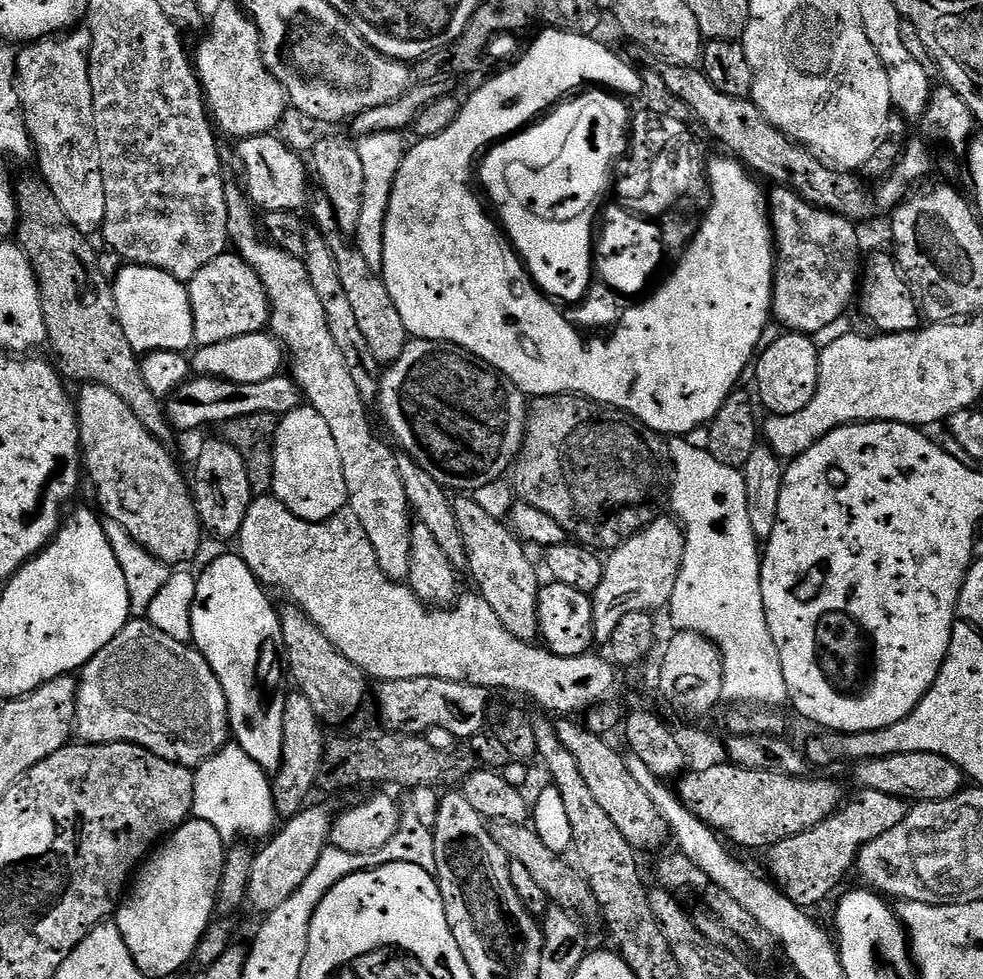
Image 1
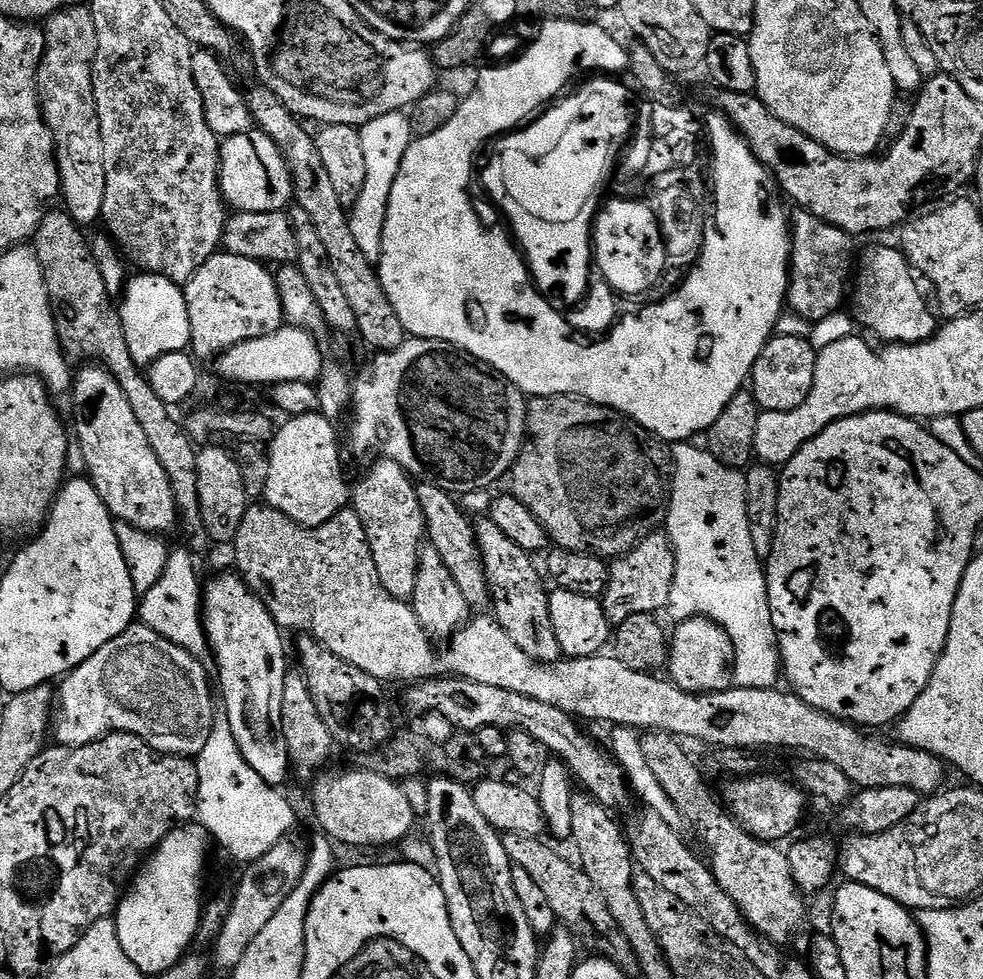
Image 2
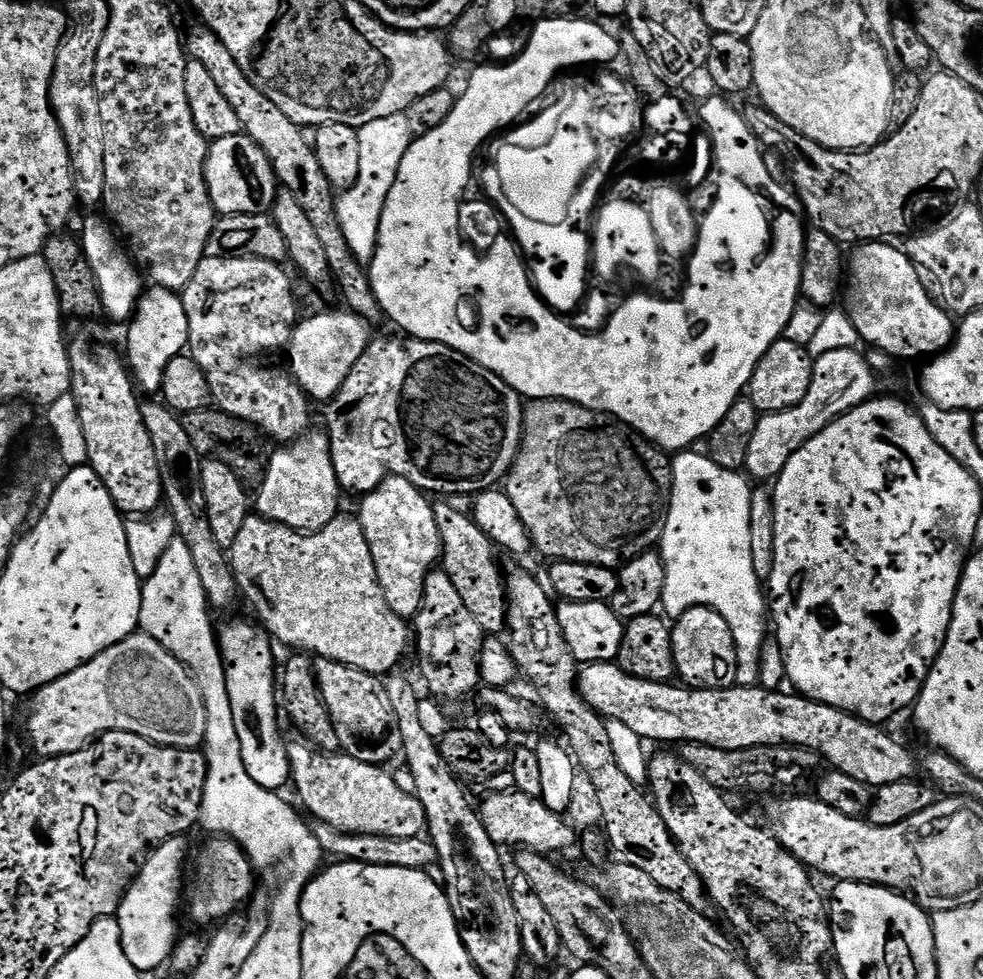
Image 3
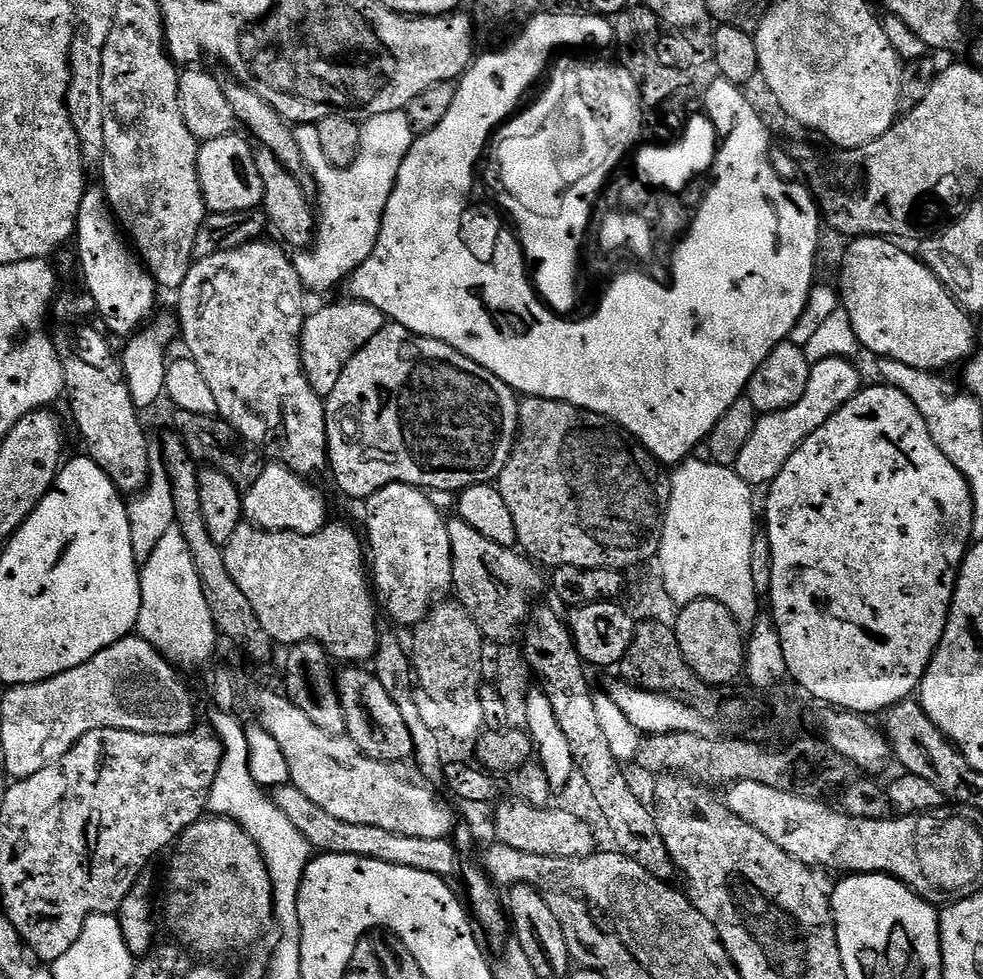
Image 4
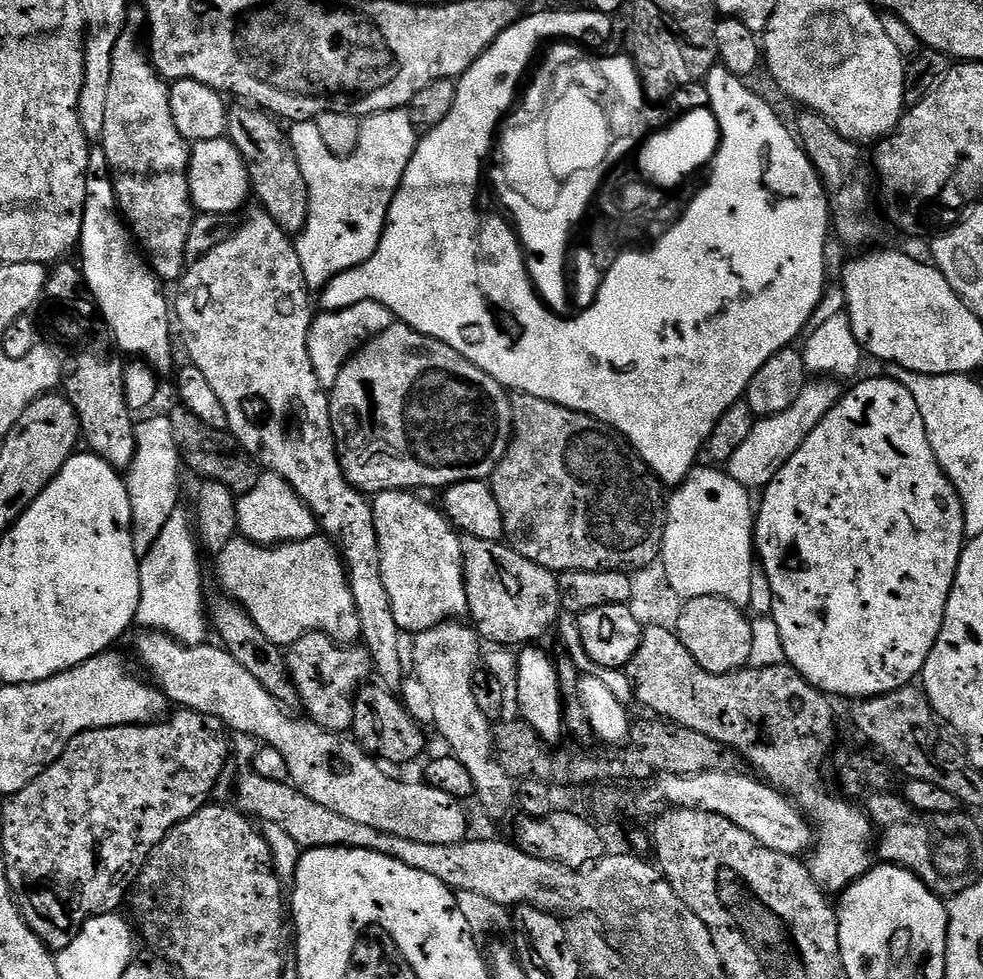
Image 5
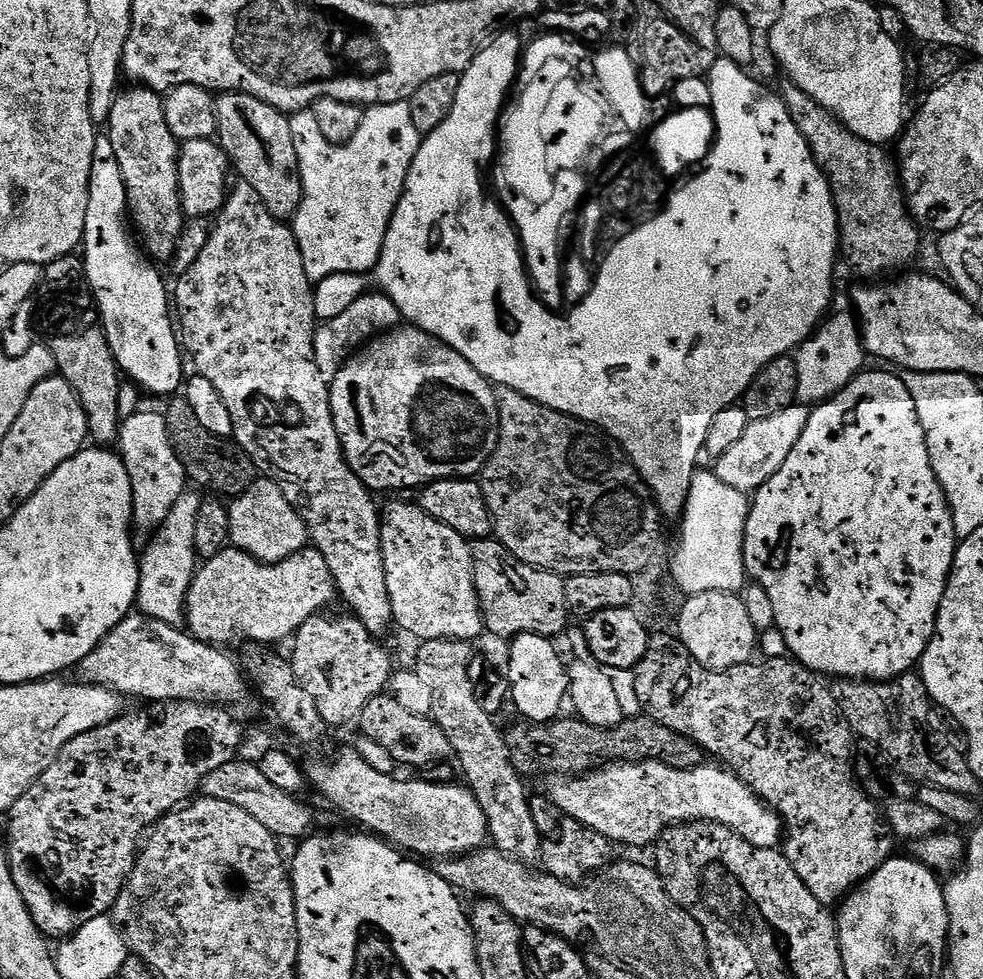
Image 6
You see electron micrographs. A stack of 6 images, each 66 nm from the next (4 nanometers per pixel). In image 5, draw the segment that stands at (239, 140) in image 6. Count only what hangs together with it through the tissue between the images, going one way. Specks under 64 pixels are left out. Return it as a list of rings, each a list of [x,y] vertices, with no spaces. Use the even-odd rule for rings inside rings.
[[[256,106],[240,107],[244,108],[229,107],[227,139],[248,163],[248,177],[252,180],[255,199],[260,199],[259,207],[274,218],[280,229],[295,238],[308,221],[308,187],[300,173],[298,158],[285,129],[283,132],[279,128],[281,125],[269,113]]]

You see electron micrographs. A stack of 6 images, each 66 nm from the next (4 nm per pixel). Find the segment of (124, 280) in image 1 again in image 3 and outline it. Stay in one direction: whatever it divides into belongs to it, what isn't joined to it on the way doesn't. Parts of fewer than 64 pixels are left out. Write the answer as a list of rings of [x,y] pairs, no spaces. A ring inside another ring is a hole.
[[[155,286],[149,287],[149,289],[149,292],[147,289],[141,295],[140,301],[136,304],[136,311],[132,313],[132,319],[127,325],[127,328],[129,328],[126,364],[138,385],[139,391],[141,393],[152,392],[148,394],[156,394],[160,392],[166,366],[170,366],[172,359],[181,355],[188,347],[188,323],[186,322],[183,299],[177,293],[170,291],[168,288],[157,288]]]

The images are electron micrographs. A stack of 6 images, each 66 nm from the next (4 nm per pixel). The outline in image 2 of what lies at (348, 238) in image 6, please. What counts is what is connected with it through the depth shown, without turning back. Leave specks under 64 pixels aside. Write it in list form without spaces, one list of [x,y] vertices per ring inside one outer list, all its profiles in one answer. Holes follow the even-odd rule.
[[[391,112],[374,118],[360,128],[362,154],[366,154],[366,186],[356,204],[351,205],[350,219],[362,254],[373,262],[379,261],[382,254],[382,234],[386,226],[386,210],[390,206],[390,190],[394,190],[394,178],[406,158],[406,150],[413,142],[412,127],[404,112]]]

